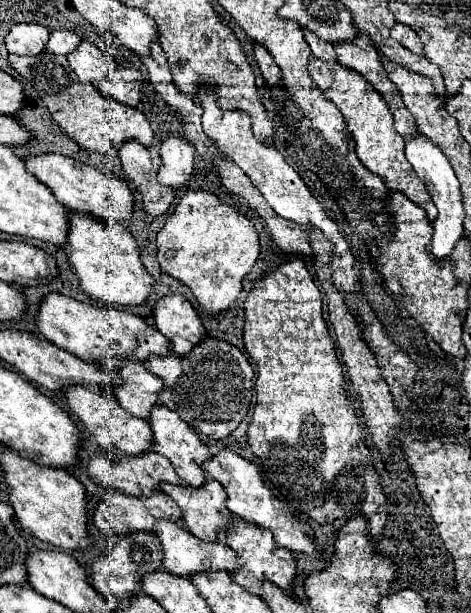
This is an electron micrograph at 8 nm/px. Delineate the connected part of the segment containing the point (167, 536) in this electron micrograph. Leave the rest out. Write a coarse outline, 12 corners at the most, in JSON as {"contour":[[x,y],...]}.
{"contour":[[157,519],[163,571],[189,577],[241,565],[231,547],[205,543]]}

